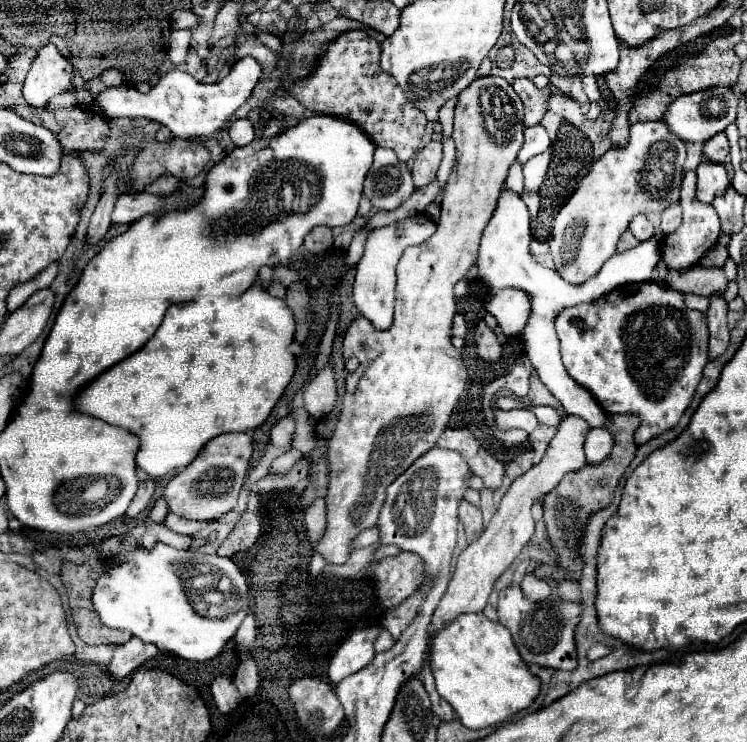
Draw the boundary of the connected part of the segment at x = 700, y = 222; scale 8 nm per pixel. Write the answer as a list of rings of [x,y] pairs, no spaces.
[[[687,172],[685,178],[683,178],[683,184],[681,184],[681,200],[679,200],[681,208],[683,208],[683,222],[681,222],[681,226],[673,234],[665,236],[659,242],[661,258],[665,260],[667,270],[679,270],[679,272],[683,272],[683,270],[689,270],[689,268],[697,266],[699,260],[701,260],[701,256],[709,248],[713,248],[717,244],[717,238],[719,238],[719,226],[721,226],[719,216],[717,216],[717,212],[715,212],[713,206],[701,204],[695,198],[695,182],[697,182],[695,172]]]

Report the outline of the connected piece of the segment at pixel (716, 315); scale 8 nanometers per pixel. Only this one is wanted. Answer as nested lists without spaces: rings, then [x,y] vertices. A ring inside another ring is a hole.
[[[711,296],[709,298],[709,312],[707,312],[707,322],[709,322],[709,358],[717,360],[719,356],[725,354],[729,346],[729,328],[727,328],[727,302],[723,296]]]

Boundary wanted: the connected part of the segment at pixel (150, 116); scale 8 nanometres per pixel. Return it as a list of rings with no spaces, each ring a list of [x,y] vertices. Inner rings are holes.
[[[243,56],[235,62],[231,72],[219,84],[201,84],[193,76],[181,70],[169,70],[159,78],[159,82],[147,92],[141,94],[135,88],[119,86],[107,88],[93,102],[95,110],[105,116],[141,116],[147,120],[161,122],[167,126],[175,138],[203,138],[215,136],[221,126],[229,120],[229,116],[251,96],[253,88],[261,78],[261,64],[253,56]]]

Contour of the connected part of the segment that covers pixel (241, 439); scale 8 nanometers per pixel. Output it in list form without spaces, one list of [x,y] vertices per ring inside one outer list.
[[[221,434],[209,440],[201,454],[179,474],[175,474],[163,490],[169,512],[199,522],[217,522],[221,516],[233,512],[239,490],[247,476],[247,466],[253,454],[253,444],[247,434]]]

